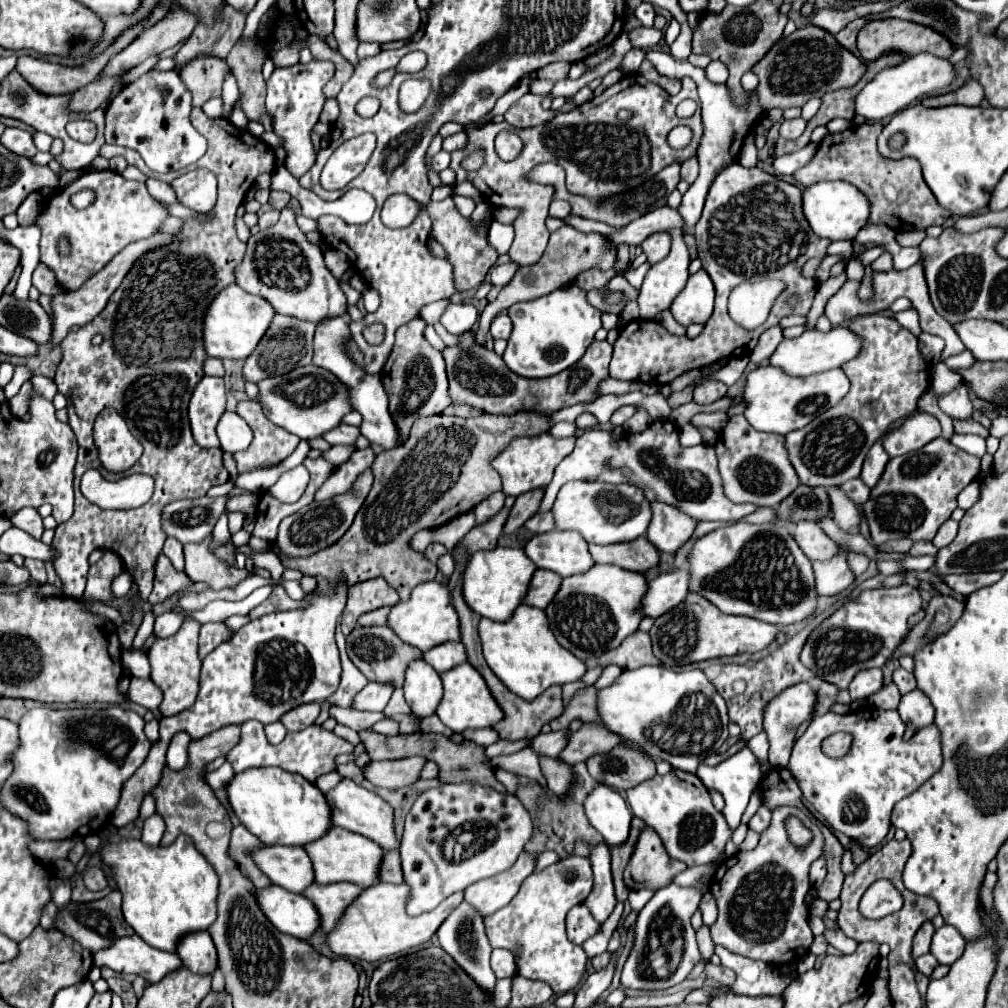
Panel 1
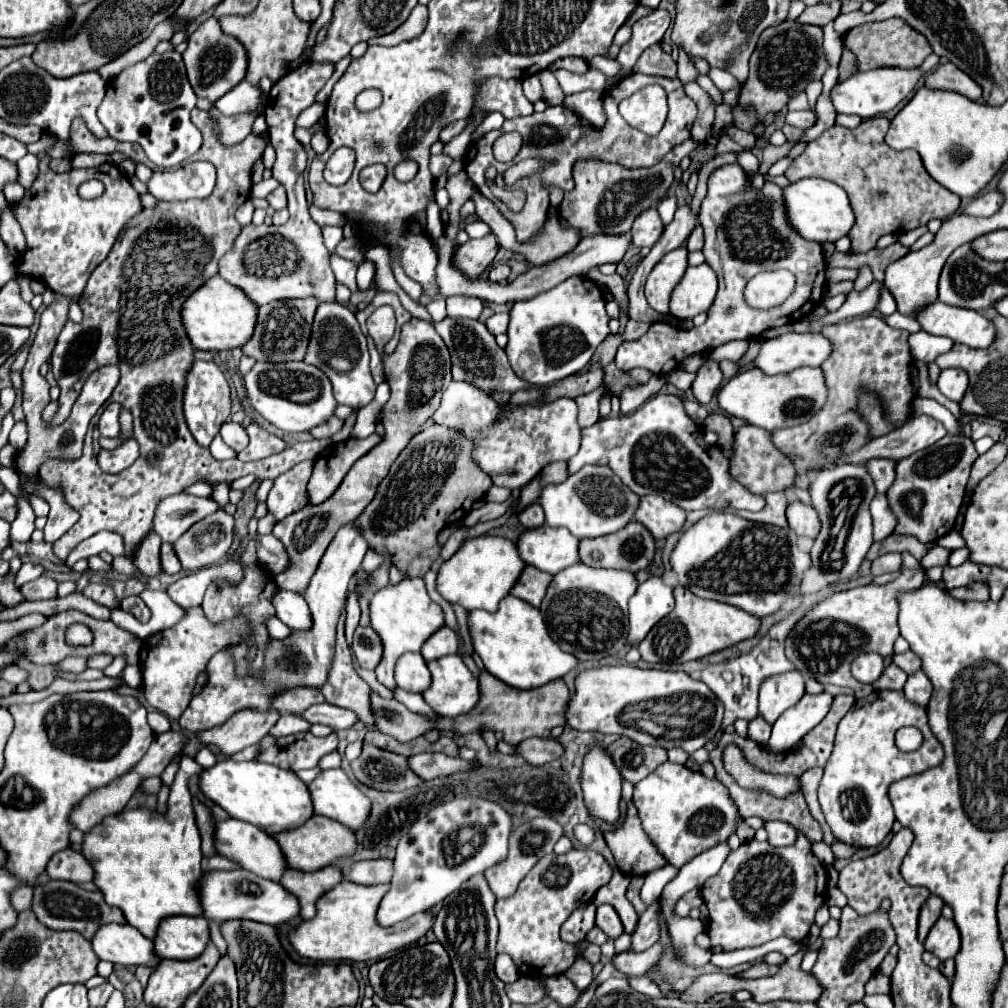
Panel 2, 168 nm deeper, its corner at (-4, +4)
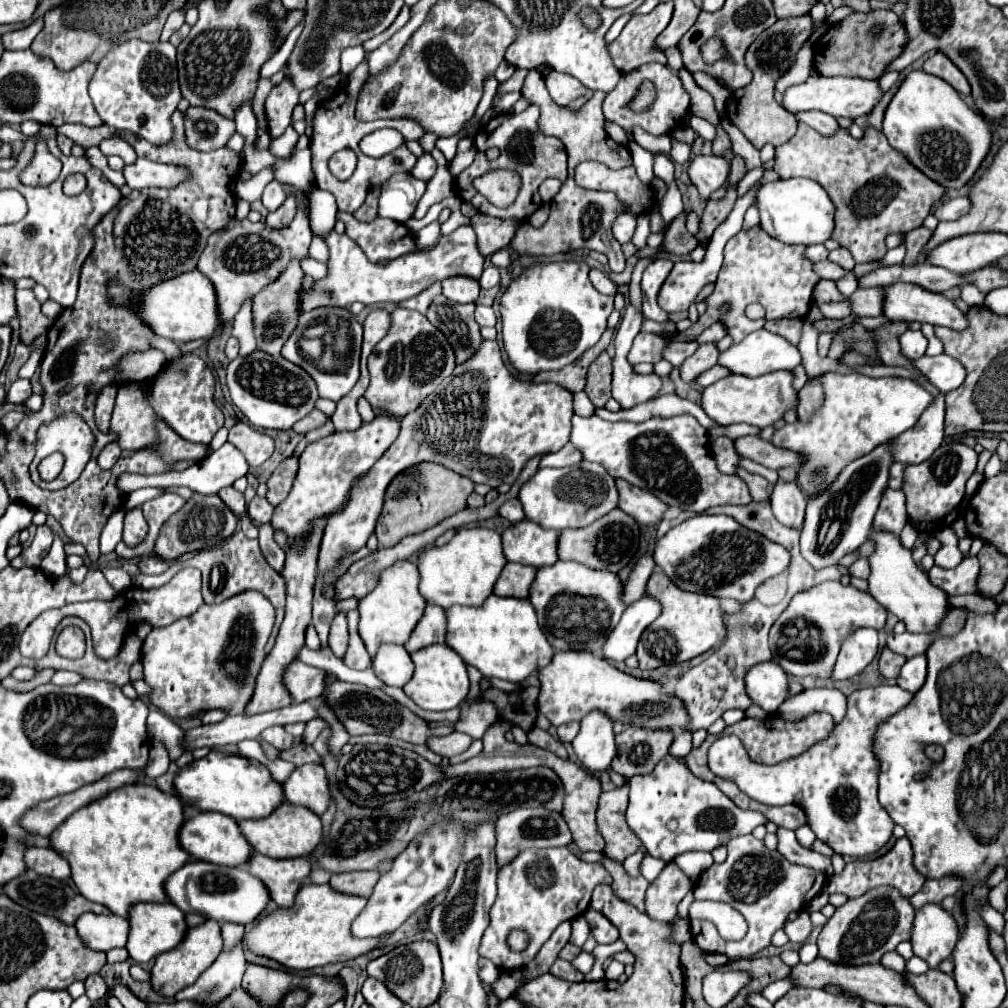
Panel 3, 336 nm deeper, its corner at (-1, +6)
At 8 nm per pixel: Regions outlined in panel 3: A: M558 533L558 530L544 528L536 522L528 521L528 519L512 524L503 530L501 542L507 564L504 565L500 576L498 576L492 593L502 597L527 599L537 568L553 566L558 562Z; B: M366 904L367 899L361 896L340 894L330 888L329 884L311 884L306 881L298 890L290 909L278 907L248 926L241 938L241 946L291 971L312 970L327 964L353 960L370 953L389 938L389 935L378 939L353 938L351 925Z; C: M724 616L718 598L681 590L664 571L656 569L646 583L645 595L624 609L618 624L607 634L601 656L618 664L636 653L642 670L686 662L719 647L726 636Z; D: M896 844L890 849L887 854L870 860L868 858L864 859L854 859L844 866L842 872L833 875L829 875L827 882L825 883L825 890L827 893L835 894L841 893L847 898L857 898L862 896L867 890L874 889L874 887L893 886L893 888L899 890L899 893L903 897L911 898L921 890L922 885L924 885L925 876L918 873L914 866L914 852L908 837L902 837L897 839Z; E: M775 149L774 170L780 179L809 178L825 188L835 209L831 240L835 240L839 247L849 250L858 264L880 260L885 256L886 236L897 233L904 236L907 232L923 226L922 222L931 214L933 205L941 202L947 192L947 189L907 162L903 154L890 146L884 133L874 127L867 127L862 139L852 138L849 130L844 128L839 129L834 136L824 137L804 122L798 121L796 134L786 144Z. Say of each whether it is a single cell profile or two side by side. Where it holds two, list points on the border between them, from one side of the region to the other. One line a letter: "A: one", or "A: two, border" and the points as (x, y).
A: two, border (507, 563), (519, 562), (533, 565), (536, 568)
B: one
C: two, border (645, 595), (653, 597), (660, 605), (660, 610), (657, 616), (639, 635), (636, 652)
D: one
E: one

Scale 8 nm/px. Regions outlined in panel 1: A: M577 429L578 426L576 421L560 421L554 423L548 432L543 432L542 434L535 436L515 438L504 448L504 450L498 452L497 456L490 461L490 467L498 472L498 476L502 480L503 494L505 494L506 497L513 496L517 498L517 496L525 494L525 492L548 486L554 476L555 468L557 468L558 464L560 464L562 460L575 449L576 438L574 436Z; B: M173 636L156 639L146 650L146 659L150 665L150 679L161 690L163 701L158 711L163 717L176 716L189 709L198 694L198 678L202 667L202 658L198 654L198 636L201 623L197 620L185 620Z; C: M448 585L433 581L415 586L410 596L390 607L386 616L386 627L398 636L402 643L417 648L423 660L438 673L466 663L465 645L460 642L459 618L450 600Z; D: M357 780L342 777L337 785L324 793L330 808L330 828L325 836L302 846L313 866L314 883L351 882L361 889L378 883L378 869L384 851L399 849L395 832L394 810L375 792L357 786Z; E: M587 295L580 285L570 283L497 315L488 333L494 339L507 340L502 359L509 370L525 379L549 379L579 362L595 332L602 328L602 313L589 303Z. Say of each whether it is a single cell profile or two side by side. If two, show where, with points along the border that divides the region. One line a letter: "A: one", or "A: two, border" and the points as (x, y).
A: two, border (548, 432), (556, 437), (573, 437)
B: one
C: two, border (459, 641), (445, 640), (433, 645), (422, 653)
D: two, border (330, 825), (338, 825), (364, 835), (372, 839), (384, 850)
E: two, border (508, 313), (512, 325), (508, 339)

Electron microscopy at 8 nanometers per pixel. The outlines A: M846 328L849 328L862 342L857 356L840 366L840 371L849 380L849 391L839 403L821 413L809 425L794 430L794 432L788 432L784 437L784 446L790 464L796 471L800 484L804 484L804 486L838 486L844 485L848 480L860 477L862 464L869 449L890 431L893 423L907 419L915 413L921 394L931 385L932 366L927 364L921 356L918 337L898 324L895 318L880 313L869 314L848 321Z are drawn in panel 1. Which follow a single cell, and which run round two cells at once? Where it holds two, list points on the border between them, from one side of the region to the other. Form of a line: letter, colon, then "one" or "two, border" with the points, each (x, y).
A: one

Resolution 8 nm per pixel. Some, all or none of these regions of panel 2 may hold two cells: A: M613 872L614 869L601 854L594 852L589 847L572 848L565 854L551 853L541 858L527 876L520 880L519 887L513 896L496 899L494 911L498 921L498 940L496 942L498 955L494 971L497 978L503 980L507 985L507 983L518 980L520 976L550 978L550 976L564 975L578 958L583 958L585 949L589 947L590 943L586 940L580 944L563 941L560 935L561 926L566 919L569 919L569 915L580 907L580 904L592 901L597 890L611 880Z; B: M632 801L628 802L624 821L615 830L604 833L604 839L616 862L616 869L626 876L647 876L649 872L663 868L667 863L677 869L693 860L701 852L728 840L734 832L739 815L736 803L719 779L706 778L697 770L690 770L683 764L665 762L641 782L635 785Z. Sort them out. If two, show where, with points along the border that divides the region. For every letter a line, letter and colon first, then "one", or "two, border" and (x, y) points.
A: two, border (498, 953), (507, 954), (520, 975)
B: two, border (632, 800), (640, 819), (641, 827), (653, 846), (667, 862)

